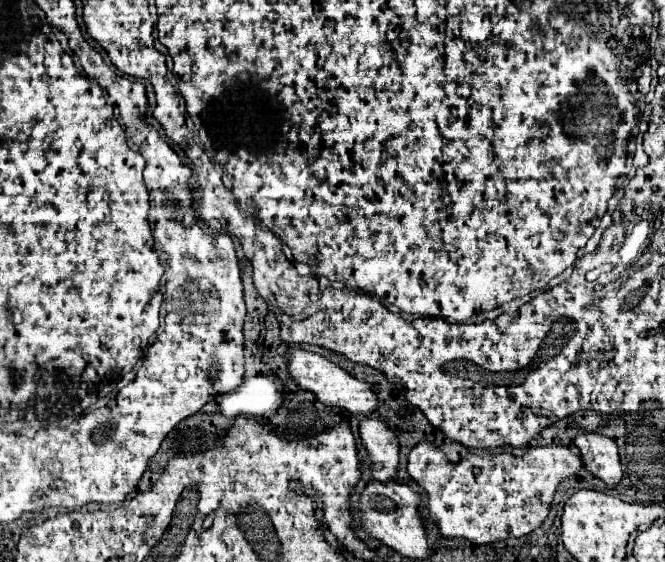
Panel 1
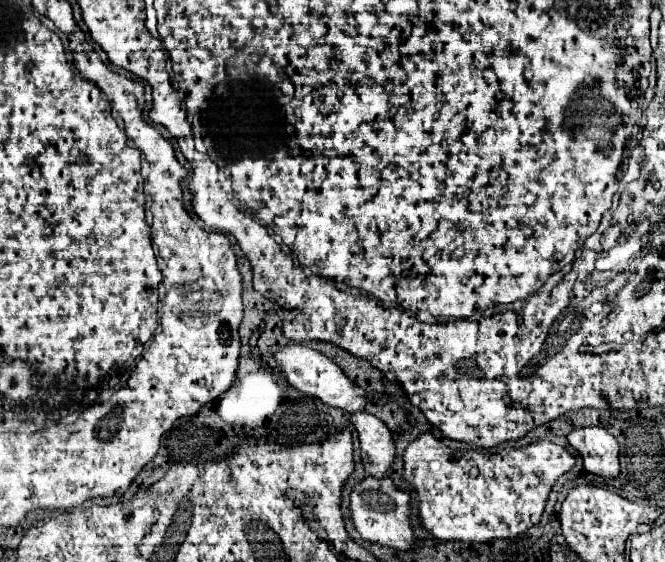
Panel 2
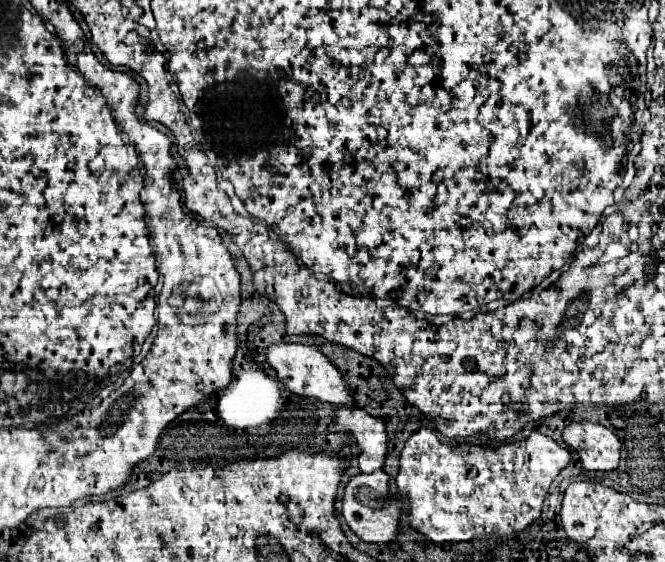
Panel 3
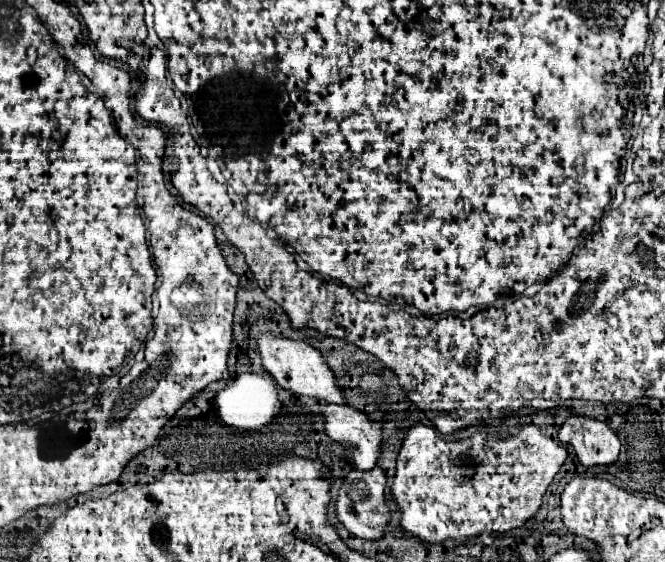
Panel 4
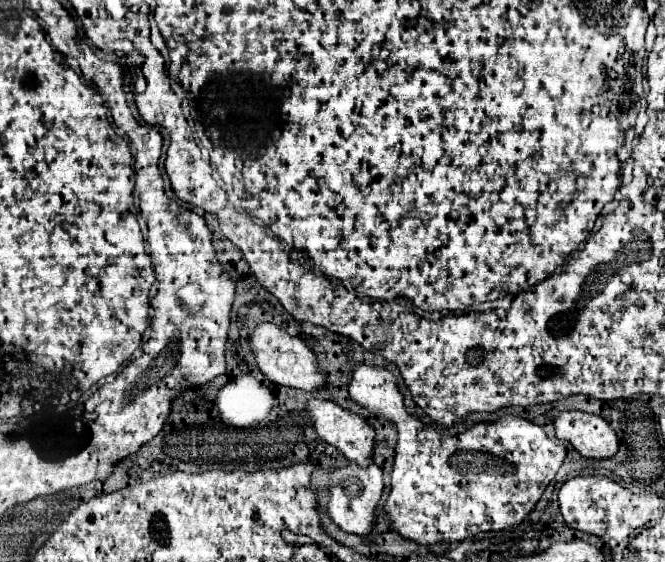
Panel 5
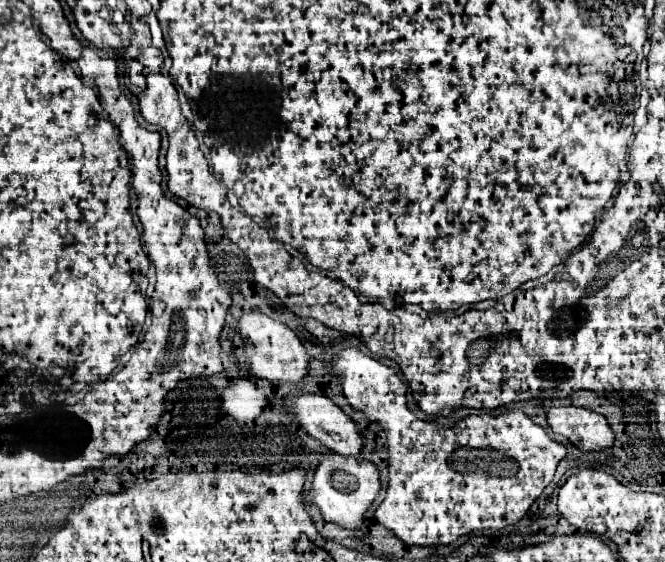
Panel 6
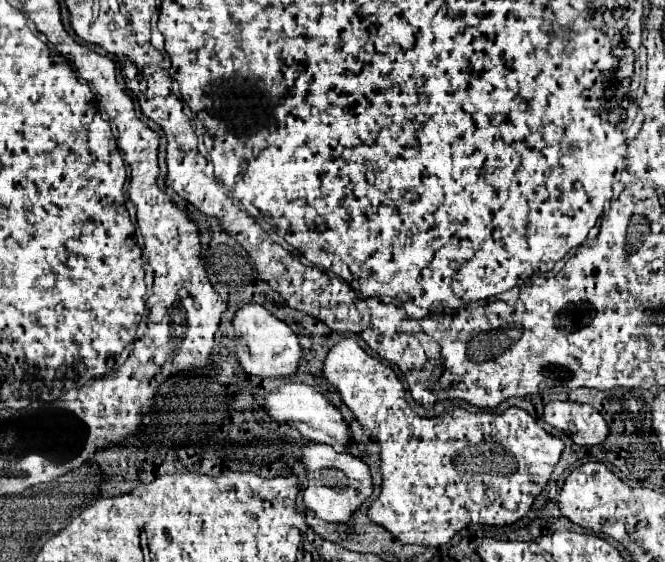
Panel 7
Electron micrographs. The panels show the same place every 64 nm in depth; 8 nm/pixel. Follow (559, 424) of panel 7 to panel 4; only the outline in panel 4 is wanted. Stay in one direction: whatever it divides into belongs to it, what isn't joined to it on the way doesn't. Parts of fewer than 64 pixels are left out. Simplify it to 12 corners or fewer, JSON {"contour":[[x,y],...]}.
{"contour":[[568,416],[558,432],[584,466],[614,464],[618,436],[590,416]]}

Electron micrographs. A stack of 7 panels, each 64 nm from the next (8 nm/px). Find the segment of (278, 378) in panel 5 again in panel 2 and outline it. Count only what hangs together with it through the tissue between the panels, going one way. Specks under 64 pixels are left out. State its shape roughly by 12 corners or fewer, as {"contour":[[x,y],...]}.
{"contour":[[276,350],[292,388],[346,412],[364,410],[364,390],[322,352]]}

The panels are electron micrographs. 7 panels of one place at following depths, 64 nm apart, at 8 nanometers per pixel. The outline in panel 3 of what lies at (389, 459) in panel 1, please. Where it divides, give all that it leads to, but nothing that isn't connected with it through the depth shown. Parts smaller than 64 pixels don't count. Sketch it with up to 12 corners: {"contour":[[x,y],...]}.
{"contour":[[338,406],[336,432],[352,434],[360,472],[384,464],[386,428],[362,408]]}

